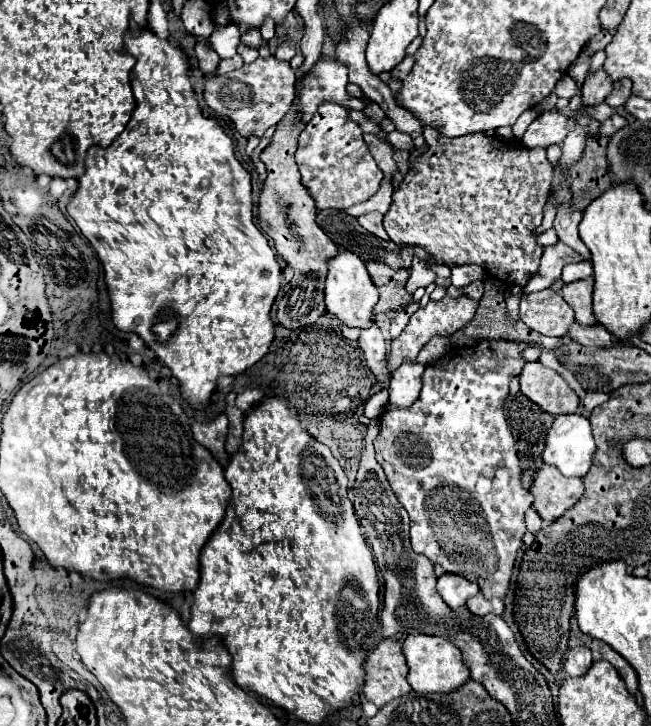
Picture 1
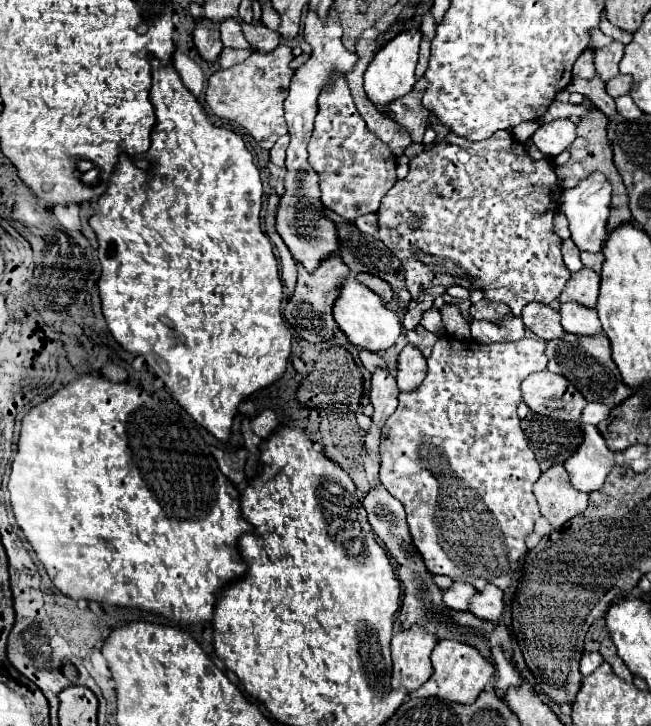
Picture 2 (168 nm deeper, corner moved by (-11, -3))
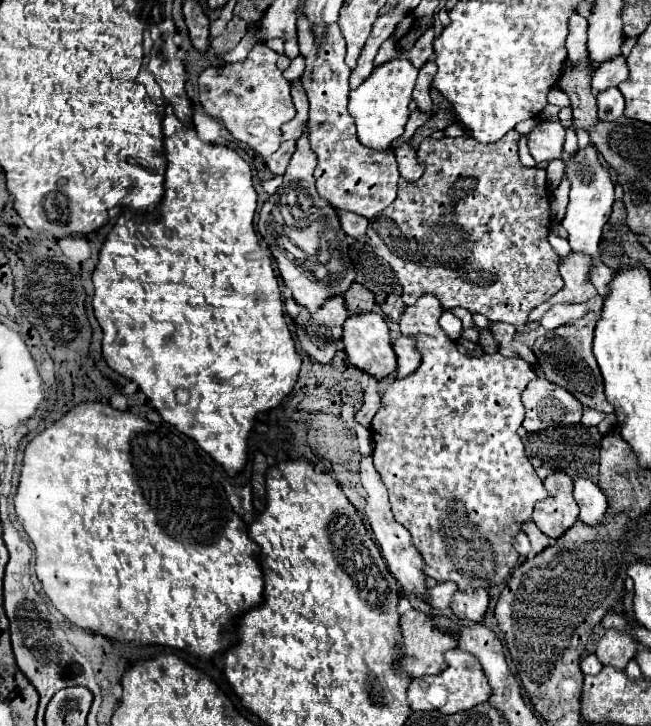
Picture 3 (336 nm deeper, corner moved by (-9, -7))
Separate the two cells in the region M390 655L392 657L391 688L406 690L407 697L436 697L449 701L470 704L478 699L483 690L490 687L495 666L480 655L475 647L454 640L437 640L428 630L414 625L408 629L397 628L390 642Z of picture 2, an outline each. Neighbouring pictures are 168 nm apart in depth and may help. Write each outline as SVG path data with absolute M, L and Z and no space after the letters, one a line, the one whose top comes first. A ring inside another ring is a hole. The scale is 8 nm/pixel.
M414 625L408 629L397 628L390 642L392 657L391 688L406 690L406 696L420 690L421 685L433 675L432 655L438 640L428 630Z
M438 640L430 656L433 675L421 685L420 690L411 694L411 697L436 697L449 701L470 704L478 699L483 690L490 687L495 666L480 655L475 647L454 640Z

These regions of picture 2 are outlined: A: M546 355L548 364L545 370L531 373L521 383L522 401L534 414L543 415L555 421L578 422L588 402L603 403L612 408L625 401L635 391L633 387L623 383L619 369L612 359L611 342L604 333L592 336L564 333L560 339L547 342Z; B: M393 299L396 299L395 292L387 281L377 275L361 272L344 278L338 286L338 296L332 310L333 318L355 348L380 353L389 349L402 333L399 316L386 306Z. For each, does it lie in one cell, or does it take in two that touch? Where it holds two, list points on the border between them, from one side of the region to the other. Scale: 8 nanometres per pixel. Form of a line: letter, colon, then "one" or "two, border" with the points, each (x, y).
A: two, border (545, 368), (565, 377), (588, 401)
B: two, border (354, 276), (377, 294), (385, 304)

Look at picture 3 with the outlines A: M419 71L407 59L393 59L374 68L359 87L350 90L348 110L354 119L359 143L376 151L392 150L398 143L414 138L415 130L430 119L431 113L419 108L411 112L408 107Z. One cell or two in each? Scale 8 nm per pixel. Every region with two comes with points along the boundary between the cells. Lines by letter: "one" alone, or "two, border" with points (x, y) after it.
A: two, border (412, 112), (406, 120), (402, 133), (391, 144), (393, 146)

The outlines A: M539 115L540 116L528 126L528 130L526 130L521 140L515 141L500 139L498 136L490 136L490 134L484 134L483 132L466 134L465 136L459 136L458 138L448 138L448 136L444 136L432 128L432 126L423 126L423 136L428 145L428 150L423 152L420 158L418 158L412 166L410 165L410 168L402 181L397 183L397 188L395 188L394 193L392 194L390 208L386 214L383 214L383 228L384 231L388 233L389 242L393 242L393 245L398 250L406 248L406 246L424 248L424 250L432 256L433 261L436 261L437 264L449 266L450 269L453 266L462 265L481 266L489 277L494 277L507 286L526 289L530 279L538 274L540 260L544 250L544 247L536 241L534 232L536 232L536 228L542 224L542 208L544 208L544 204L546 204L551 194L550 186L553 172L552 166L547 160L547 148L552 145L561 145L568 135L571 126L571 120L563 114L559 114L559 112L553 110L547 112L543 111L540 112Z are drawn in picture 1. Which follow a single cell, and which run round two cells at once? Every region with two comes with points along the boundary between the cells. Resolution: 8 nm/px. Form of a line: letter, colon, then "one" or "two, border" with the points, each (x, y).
A: two, border (520, 140), (527, 147), (540, 146), (546, 149)

